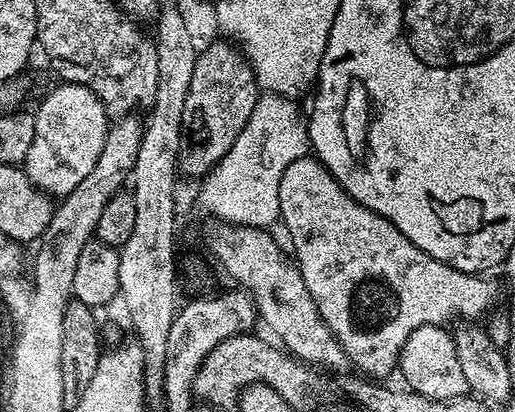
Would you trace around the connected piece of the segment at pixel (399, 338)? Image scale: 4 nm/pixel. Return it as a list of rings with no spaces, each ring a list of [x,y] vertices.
[[[315,156],[297,159],[291,164],[291,168],[287,168],[287,172],[283,172],[283,180],[279,180],[279,208],[281,209],[280,221],[285,222],[285,230],[289,233],[290,240],[293,241],[294,251],[292,250],[292,253],[295,255],[297,267],[301,270],[303,284],[307,284],[307,292],[311,292],[311,300],[315,300],[315,308],[319,308],[319,316],[323,316],[323,320],[327,324],[327,328],[331,328],[335,340],[339,340],[350,363],[354,367],[358,366],[356,369],[370,379],[385,380],[392,370],[394,373],[398,369],[403,344],[407,344],[407,336],[411,336],[411,332],[415,332],[415,328],[449,324],[453,314],[455,317],[461,318],[457,320],[481,320],[481,317],[484,319],[498,305],[495,283],[484,282],[484,277],[475,274],[464,274],[463,271],[451,268],[447,264],[427,256],[427,252],[415,248],[415,244],[411,244],[411,240],[407,240],[407,236],[403,236],[403,232],[399,232],[399,228],[395,228],[395,224],[391,224],[375,212],[363,208],[363,204],[359,204],[353,199]]]

